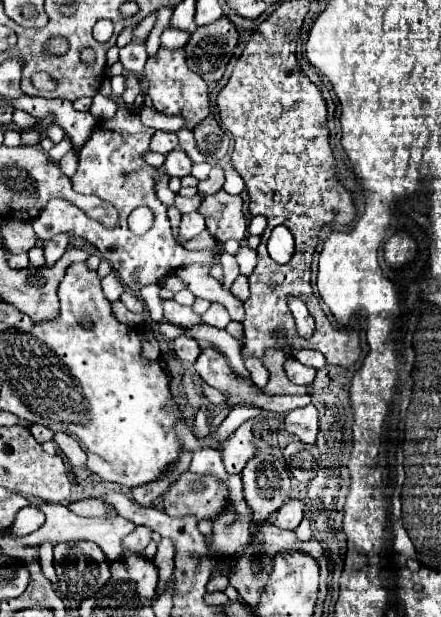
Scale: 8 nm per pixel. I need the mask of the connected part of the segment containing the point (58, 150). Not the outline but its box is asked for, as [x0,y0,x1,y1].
[48,137,72,163]

